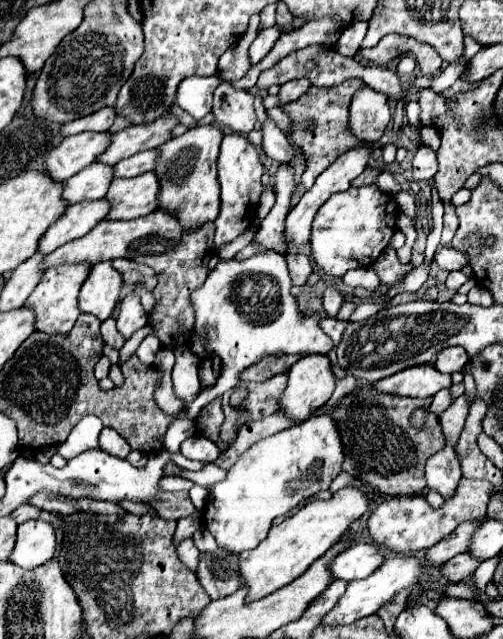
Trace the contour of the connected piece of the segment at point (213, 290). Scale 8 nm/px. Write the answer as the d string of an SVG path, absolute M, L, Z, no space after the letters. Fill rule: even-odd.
M266 251L252 255L244 261L218 261L216 269L208 275L204 285L192 293L192 303L196 311L196 333L206 333L204 343L210 353L218 355L222 359L222 375L214 389L208 393L198 393L196 399L186 405L186 419L194 421L204 405L208 405L214 397L234 389L240 381L240 373L250 367L252 363L260 361L266 355L296 355L296 353L328 353L334 343L332 339L318 327L320 315L304 315L300 313L296 299L290 295L290 275L286 269L286 259L280 253Z

